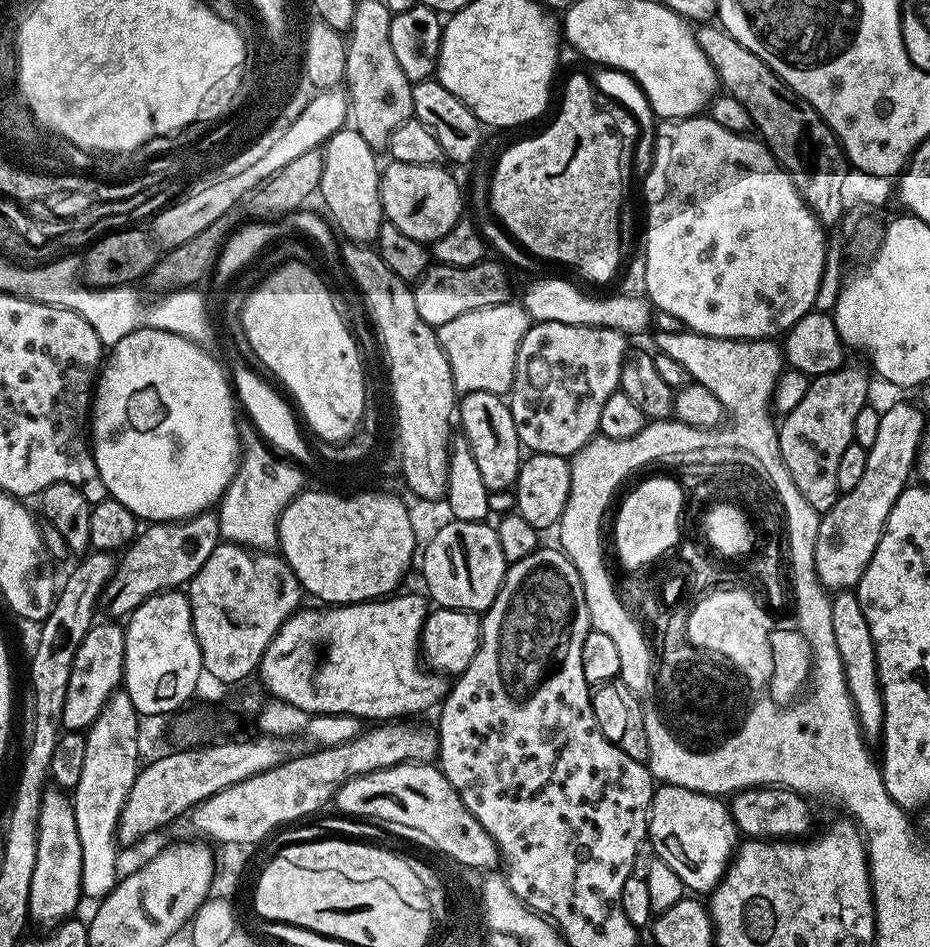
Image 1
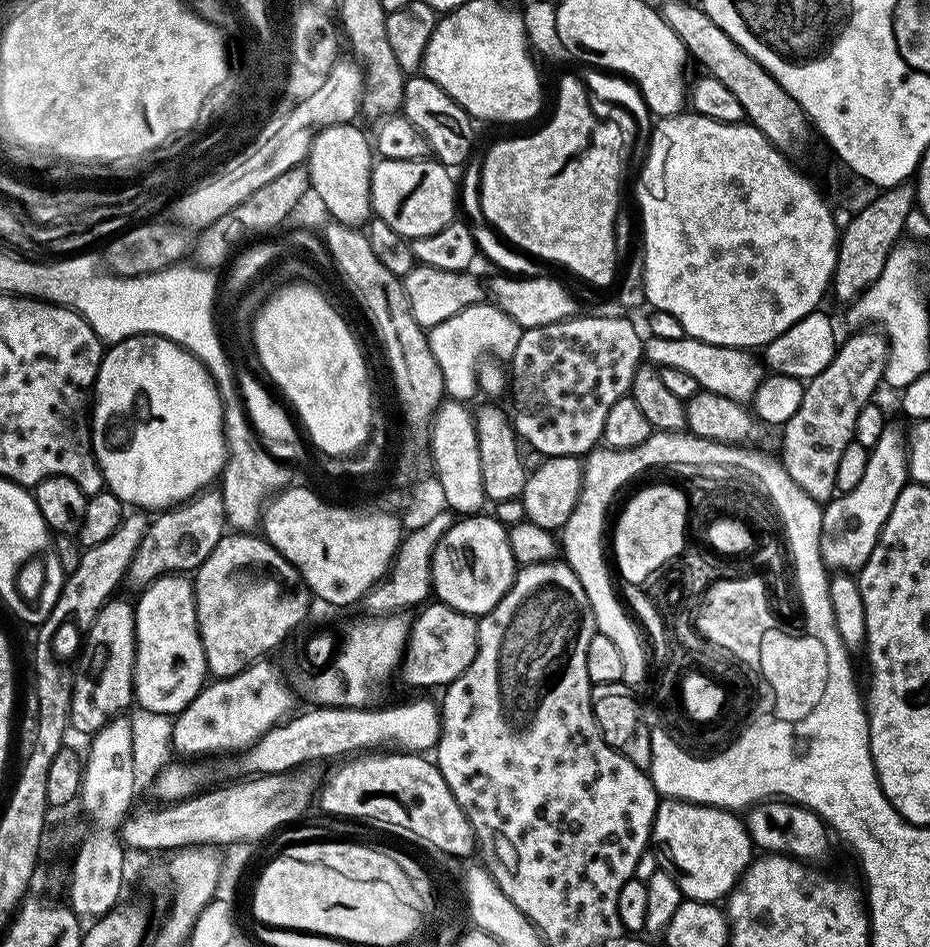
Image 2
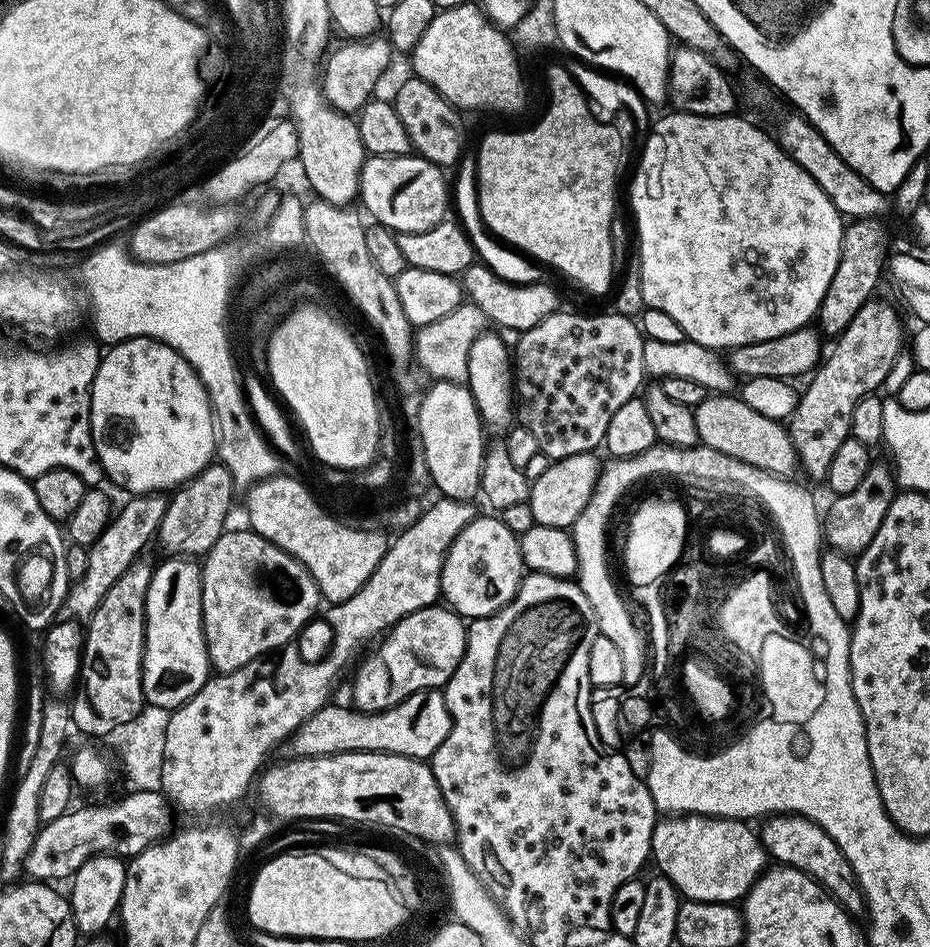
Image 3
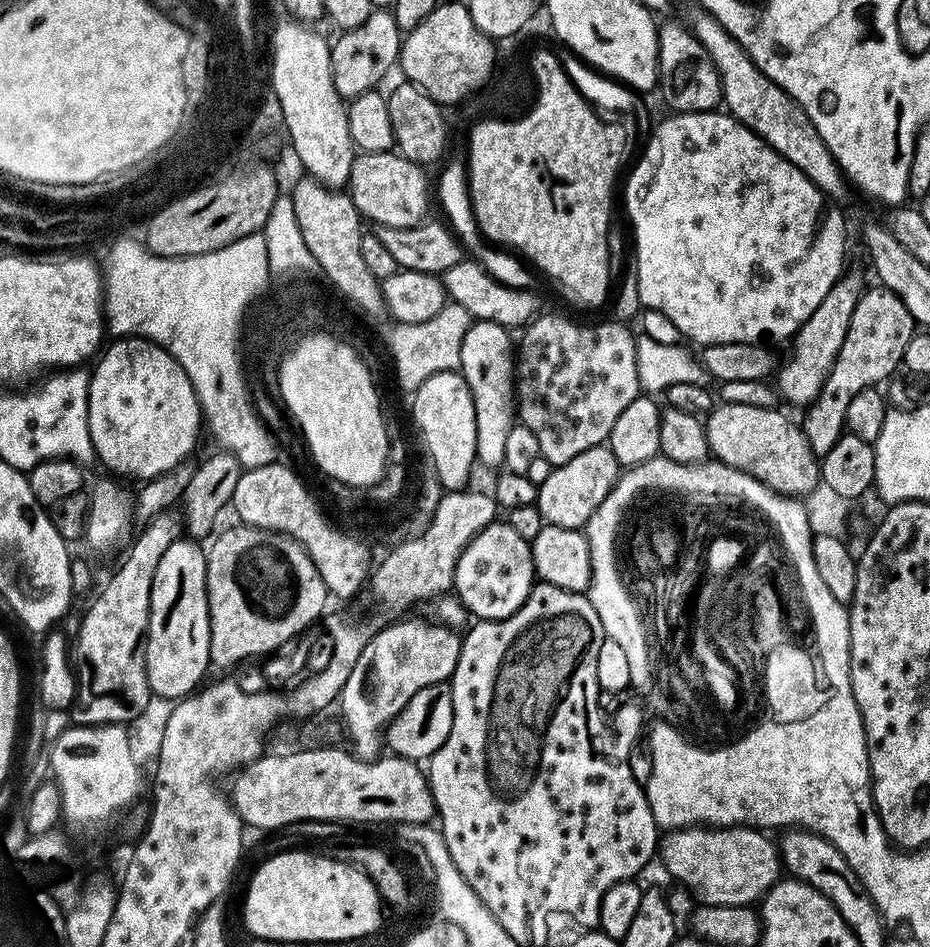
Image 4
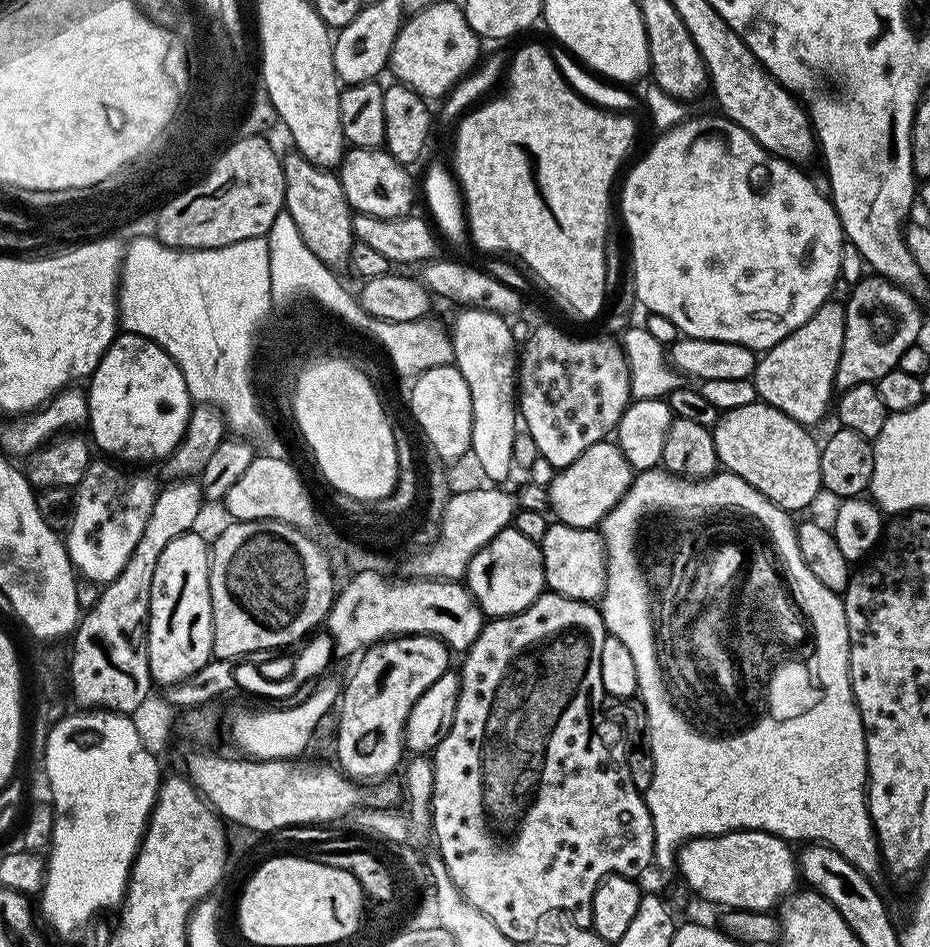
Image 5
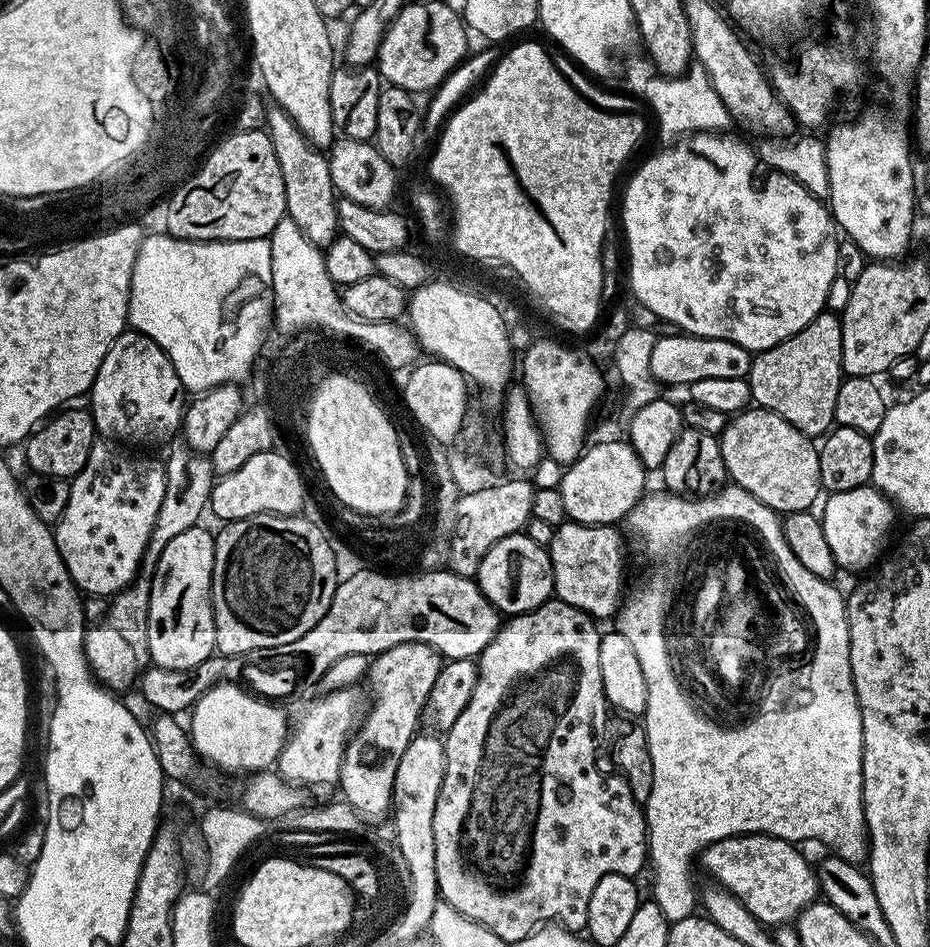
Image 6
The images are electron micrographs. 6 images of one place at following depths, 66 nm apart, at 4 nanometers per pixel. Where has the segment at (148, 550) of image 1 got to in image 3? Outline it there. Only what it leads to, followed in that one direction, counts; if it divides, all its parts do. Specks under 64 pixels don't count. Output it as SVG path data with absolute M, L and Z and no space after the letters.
M213 462L204 468L193 480L175 489L171 493L166 506L165 517L162 518L158 542L172 558L203 558L218 542L218 538L226 531L224 524L228 520L228 511L232 508L232 495L238 489L230 470L219 462Z

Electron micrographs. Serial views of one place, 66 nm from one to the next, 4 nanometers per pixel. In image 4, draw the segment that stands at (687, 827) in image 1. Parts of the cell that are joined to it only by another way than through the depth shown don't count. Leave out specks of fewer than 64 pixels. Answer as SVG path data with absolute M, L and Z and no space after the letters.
M693 826L677 828L669 831L668 836L659 841L658 860L664 863L664 868L680 884L685 884L701 905L718 906L752 906L757 903L772 885L782 876L782 861L777 845L767 840L763 831L751 826L735 828L718 828L715 826Z

